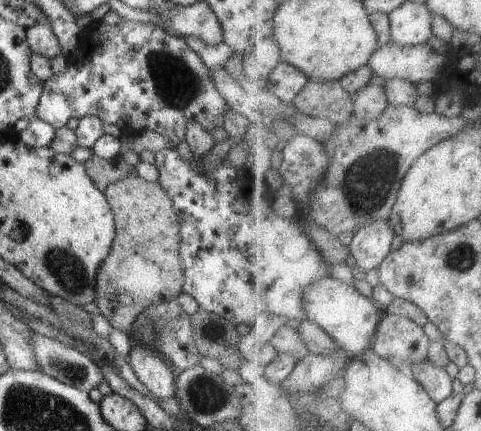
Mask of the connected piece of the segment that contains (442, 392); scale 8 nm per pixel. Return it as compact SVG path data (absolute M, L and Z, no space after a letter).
M430 359L416 366L415 369L415 377L428 389L438 404L455 394L453 391L455 381L447 369L439 367Z

